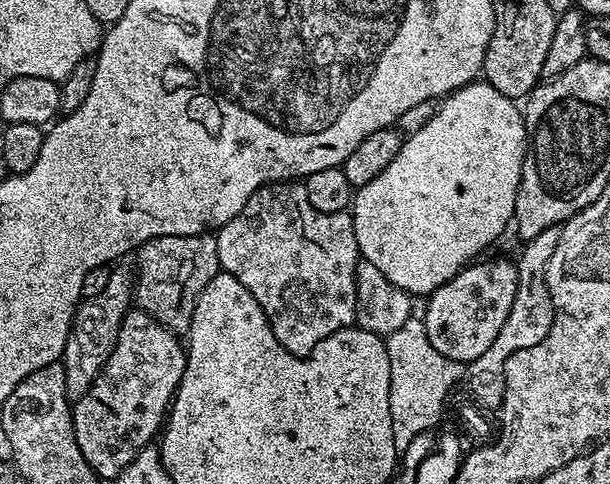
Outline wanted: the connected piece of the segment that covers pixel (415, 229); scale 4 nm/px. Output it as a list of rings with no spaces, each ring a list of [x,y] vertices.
[[[474,81],[467,84],[466,87],[460,87],[458,91],[444,96],[443,102],[431,117],[431,121],[427,121],[427,125],[423,125],[423,129],[419,129],[402,142],[399,153],[391,161],[391,165],[387,165],[387,169],[383,169],[383,173],[379,173],[379,177],[375,177],[375,181],[356,188],[351,204],[351,214],[360,258],[366,263],[375,265],[375,269],[379,269],[379,273],[383,273],[383,277],[387,277],[387,281],[391,281],[391,285],[403,289],[410,297],[432,295],[436,287],[441,287],[447,281],[451,281],[451,277],[455,277],[463,268],[474,262],[480,256],[477,254],[484,247],[491,246],[504,233],[505,226],[510,226],[513,223],[513,210],[521,184],[526,146],[525,117],[522,108],[514,100],[503,97],[503,93],[499,93],[499,89],[495,89],[490,83]]]

